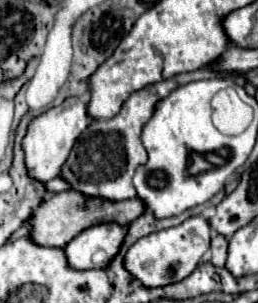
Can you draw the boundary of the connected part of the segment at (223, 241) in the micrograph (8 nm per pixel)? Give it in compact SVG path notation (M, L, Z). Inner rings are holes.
M213 233L213 237L211 237L211 263L213 265L217 265L217 267L225 265L227 247L229 247L227 237L221 237L219 233Z

